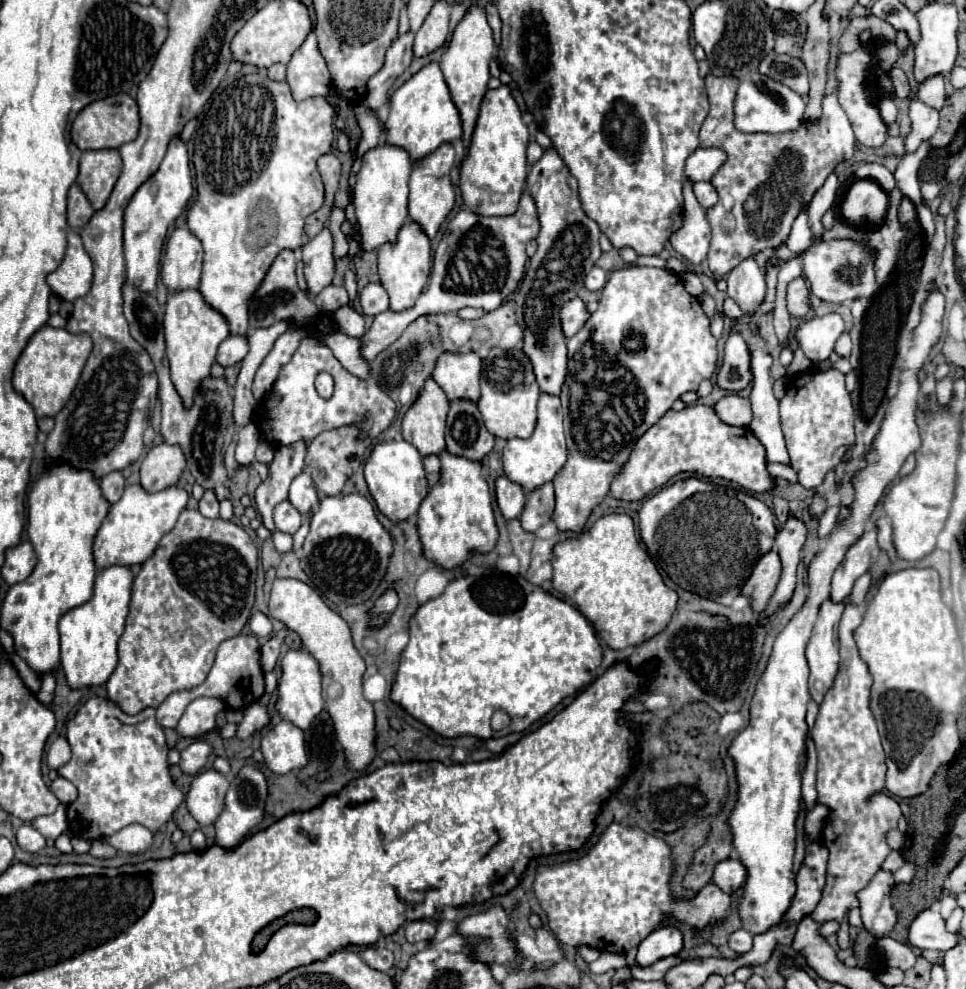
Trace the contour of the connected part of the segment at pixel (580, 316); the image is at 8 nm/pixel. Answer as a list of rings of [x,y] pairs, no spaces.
[[[575,297],[575,299],[569,299],[561,305],[559,319],[561,319],[563,335],[573,337],[585,325],[585,321],[589,319],[589,311],[587,311],[585,303],[579,297]]]

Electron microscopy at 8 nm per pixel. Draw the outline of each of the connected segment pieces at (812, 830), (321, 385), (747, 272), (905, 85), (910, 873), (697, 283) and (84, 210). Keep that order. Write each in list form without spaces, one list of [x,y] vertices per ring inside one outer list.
[[[819,803],[815,805],[813,811],[807,813],[807,817],[805,817],[805,833],[807,833],[808,840],[816,841],[821,837],[823,823],[825,823],[827,815],[829,815],[829,807],[819,805]]]
[[[321,373],[315,381],[315,387],[317,387],[317,393],[325,399],[329,399],[333,395],[333,377],[329,373]]]
[[[745,259],[727,275],[727,293],[729,297],[741,307],[741,311],[749,317],[757,313],[761,303],[765,301],[767,285],[761,269],[757,267],[755,259]]]
[[[899,67],[891,69],[891,81],[893,81],[893,85],[895,85],[895,95],[897,95],[899,99],[907,99],[907,97],[909,97],[909,81],[907,81],[905,73],[903,73]]]
[[[905,863],[899,871],[893,873],[895,883],[909,883],[915,875],[915,865],[913,863]]]
[[[685,273],[683,277],[683,283],[685,283],[685,289],[693,295],[693,297],[699,297],[703,293],[703,285],[701,285],[701,279],[695,275],[695,273]]]
[[[75,183],[69,189],[69,201],[67,201],[67,221],[69,221],[69,227],[73,227],[73,229],[85,227],[89,223],[91,215],[93,215],[93,207],[87,201],[85,193],[81,191],[81,187]]]

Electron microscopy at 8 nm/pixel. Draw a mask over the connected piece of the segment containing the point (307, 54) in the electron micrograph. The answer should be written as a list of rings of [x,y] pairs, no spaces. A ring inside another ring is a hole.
[[[309,33],[305,43],[293,53],[293,59],[287,63],[287,79],[293,99],[303,101],[313,95],[327,93],[331,89],[331,75],[317,49],[315,33]]]

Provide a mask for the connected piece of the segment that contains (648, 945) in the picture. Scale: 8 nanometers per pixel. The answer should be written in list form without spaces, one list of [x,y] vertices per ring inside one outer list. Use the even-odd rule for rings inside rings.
[[[673,925],[659,927],[641,941],[639,953],[637,953],[637,963],[641,967],[647,967],[663,957],[677,955],[681,949],[683,949],[683,933]]]

